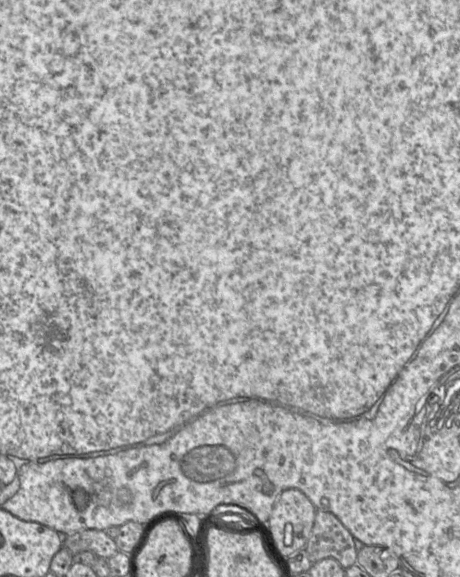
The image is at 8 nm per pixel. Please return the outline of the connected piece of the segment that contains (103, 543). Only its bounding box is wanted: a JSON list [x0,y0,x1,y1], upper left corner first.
[63,530,118,558]

